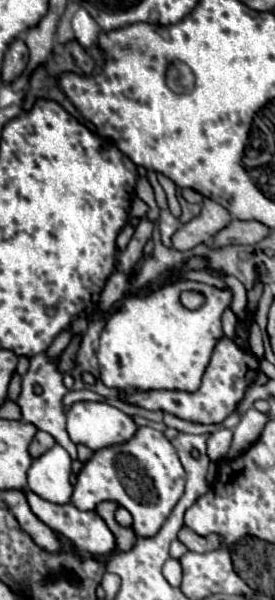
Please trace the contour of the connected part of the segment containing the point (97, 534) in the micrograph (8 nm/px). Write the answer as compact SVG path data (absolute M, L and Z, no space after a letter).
M27 492L27 502L29 502L33 514L35 514L43 524L47 524L47 526L49 526L53 532L57 532L59 536L63 536L63 538L67 538L69 542L73 542L73 544L77 546L77 550L89 552L89 554L93 554L93 556L103 556L103 554L113 552L113 548L115 548L115 538L113 538L111 530L107 528L107 524L105 524L95 512L81 512L81 510L77 510L77 508L71 506L71 504L63 504L63 506L51 504L51 502L39 498L39 496L33 494L33 492Z

